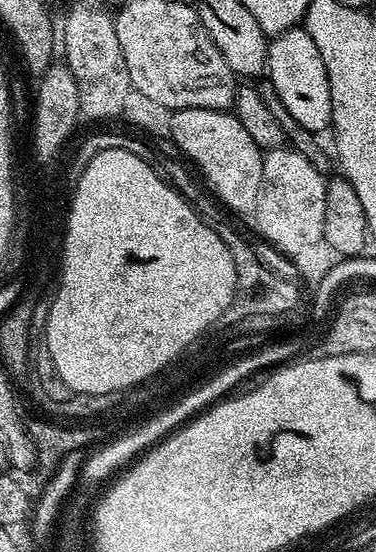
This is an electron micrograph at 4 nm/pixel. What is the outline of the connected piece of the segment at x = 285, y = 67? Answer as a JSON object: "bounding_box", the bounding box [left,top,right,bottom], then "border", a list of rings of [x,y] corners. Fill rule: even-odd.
{"bounding_box":[266,26,331,133],"border":[[[302,26],[291,27],[285,33],[274,36],[267,45],[266,74],[273,83],[281,102],[290,116],[314,133],[322,133],[331,127],[331,94],[329,93],[329,73],[325,73],[325,61],[321,61],[321,52],[313,45],[313,37]]]}

